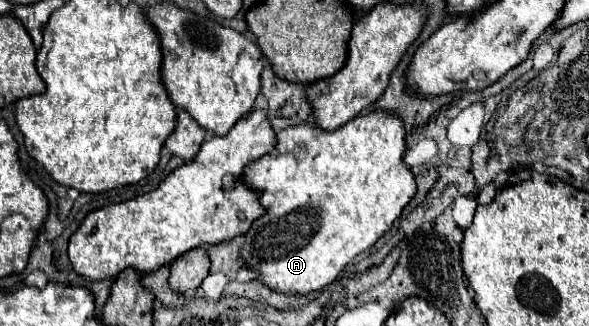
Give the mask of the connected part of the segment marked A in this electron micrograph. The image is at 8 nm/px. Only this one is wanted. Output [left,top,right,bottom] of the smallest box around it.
[241,112,415,296]

